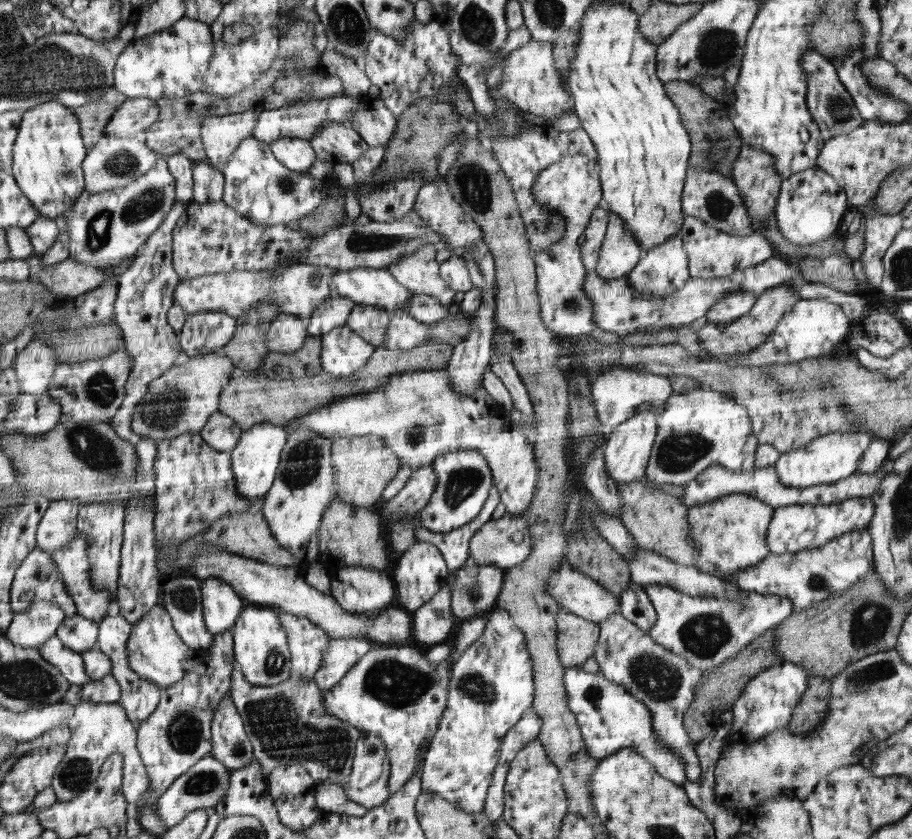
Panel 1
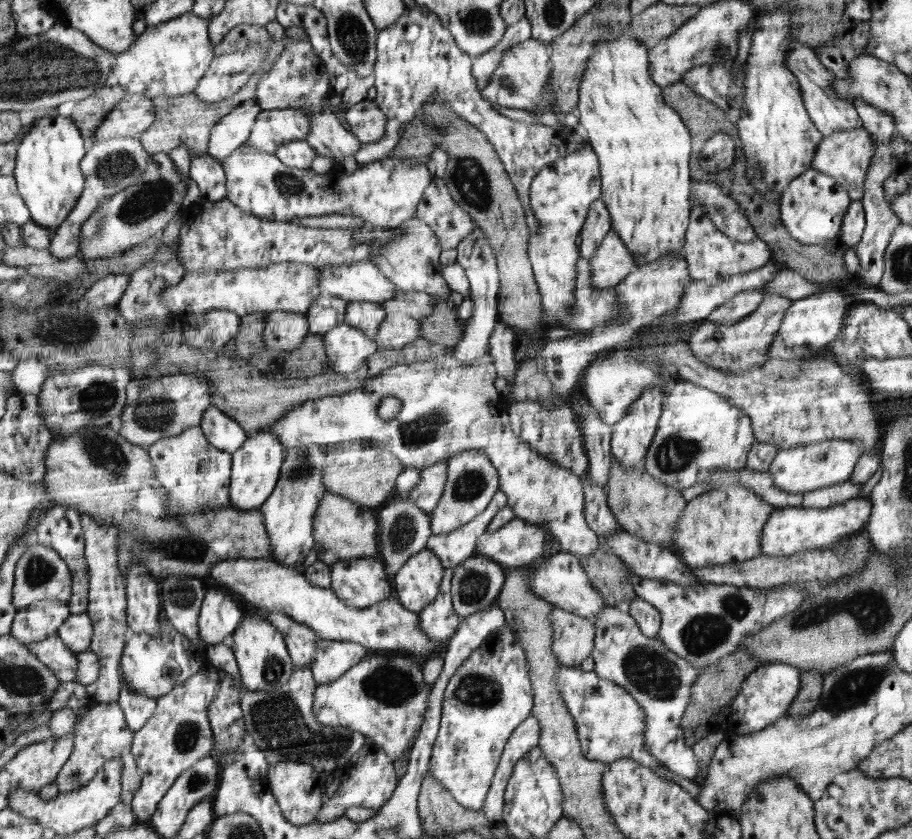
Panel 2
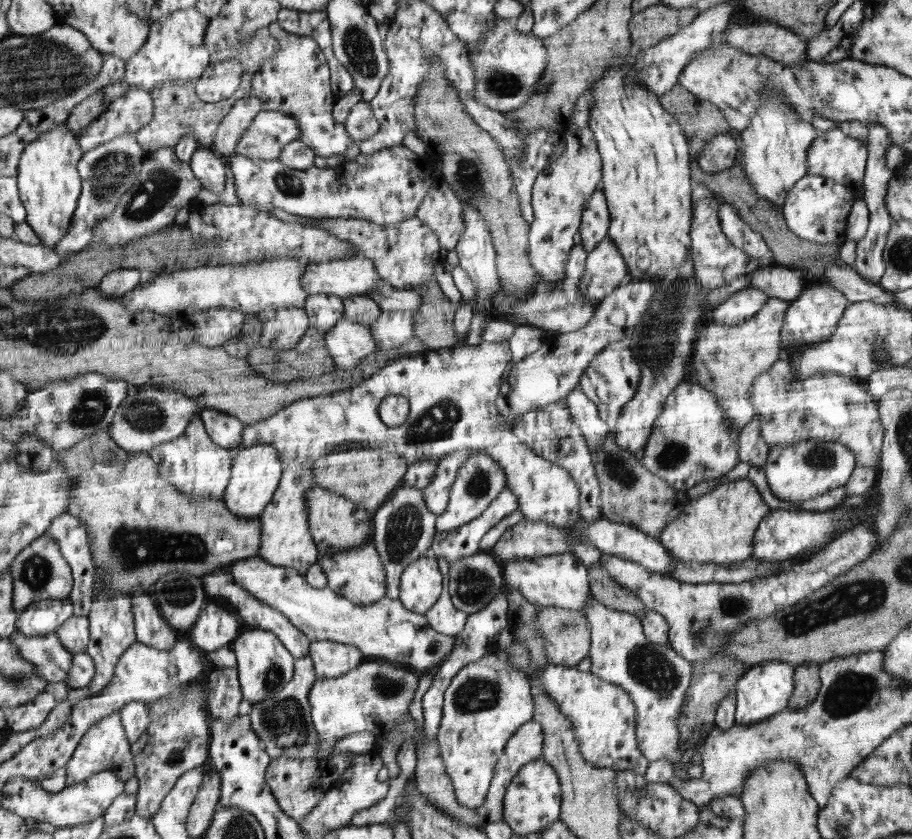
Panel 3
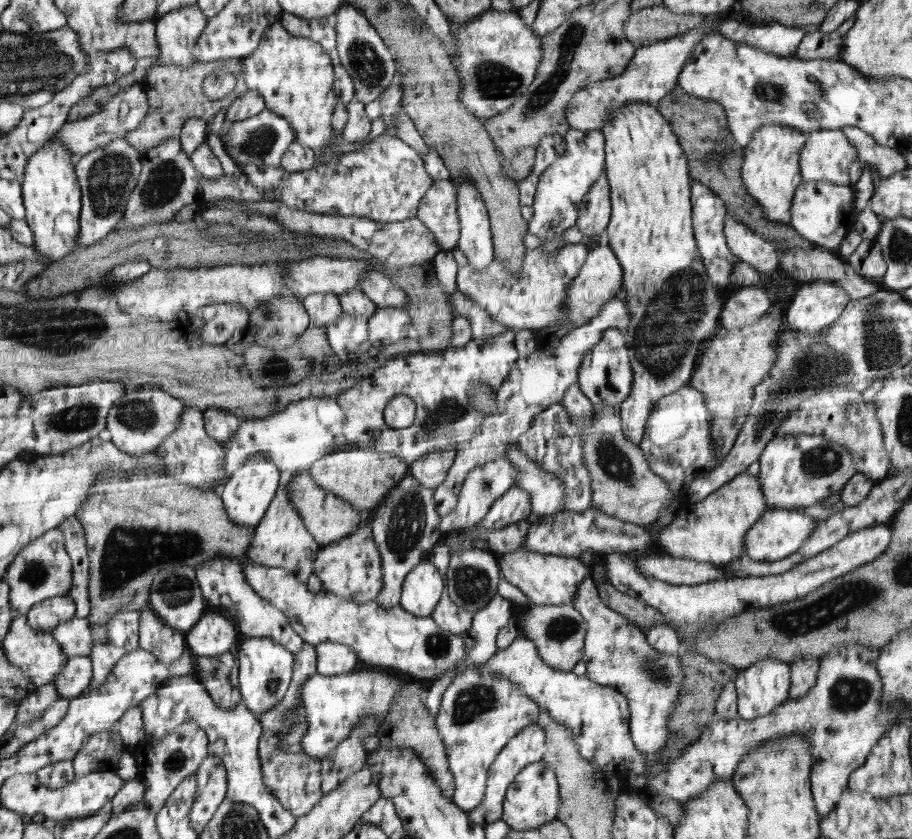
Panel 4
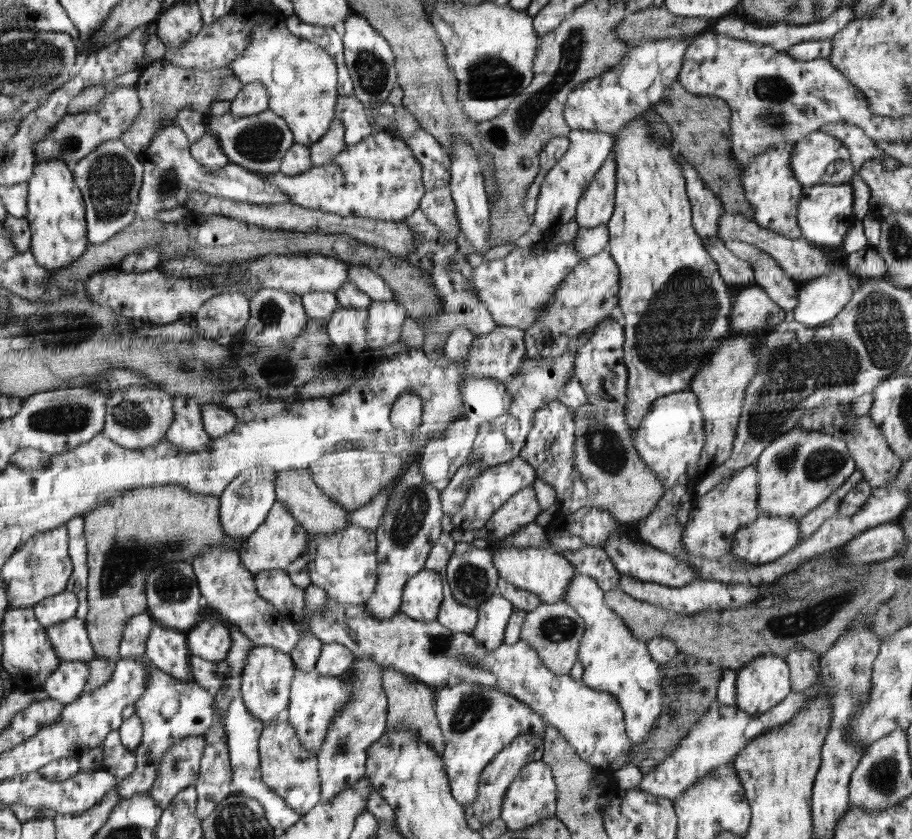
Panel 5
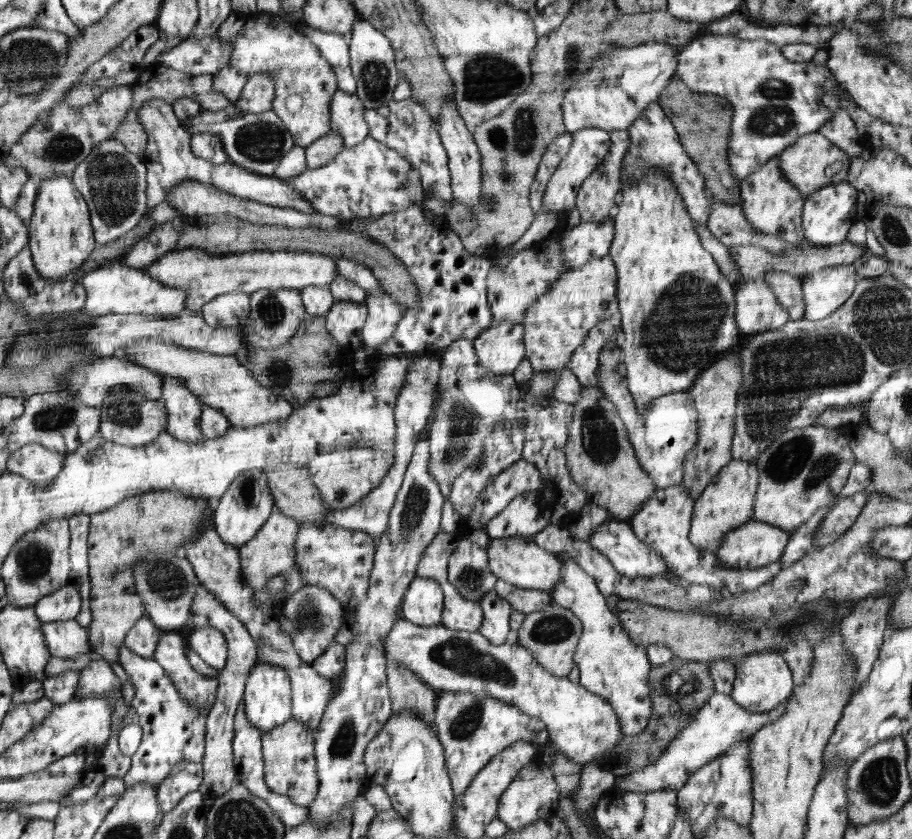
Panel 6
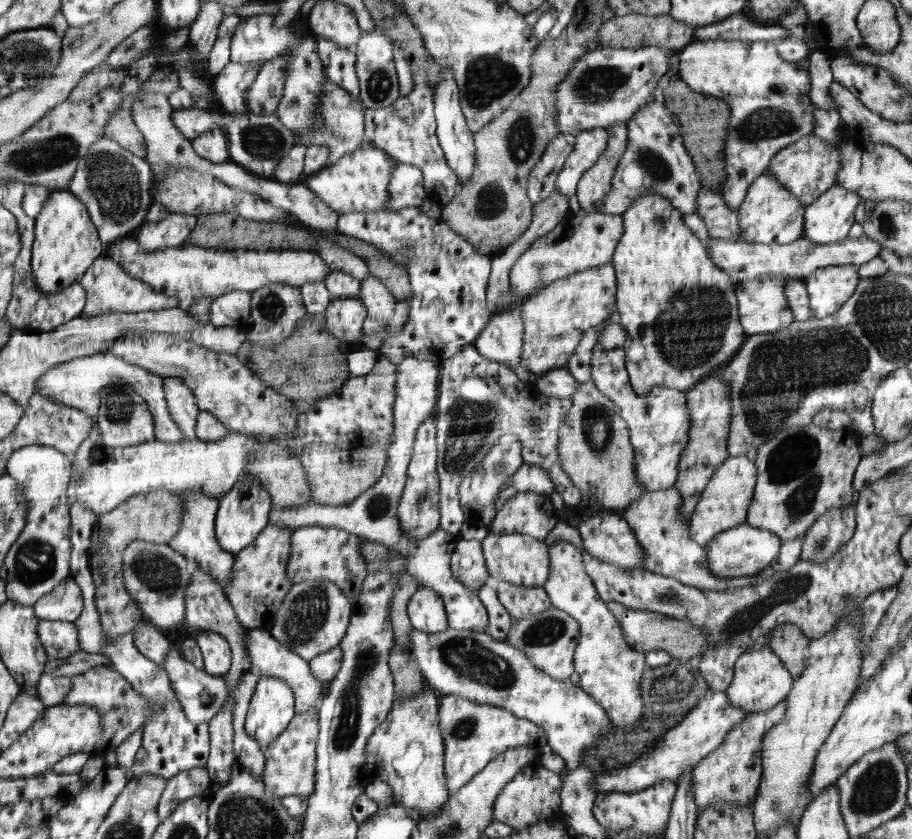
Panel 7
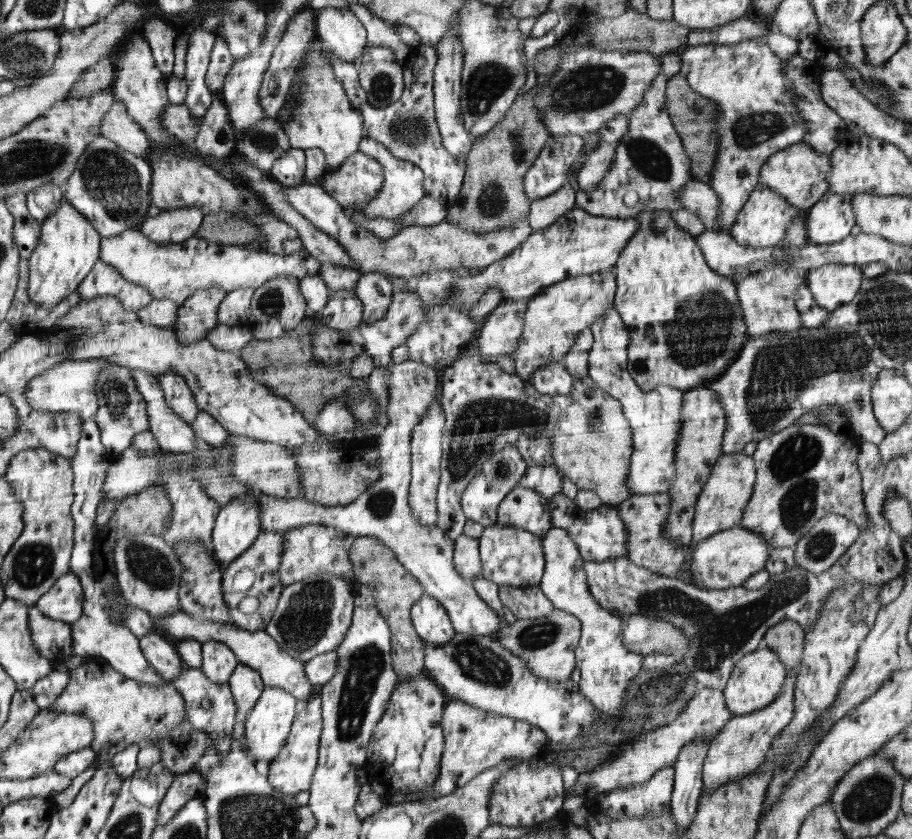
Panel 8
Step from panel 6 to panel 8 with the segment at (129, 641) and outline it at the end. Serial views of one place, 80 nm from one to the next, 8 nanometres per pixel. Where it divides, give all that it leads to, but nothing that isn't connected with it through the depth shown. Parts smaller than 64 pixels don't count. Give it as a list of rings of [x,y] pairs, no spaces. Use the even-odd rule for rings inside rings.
[[[154,630],[141,636],[138,641],[146,660],[152,665],[155,672],[158,671],[158,674],[165,678],[165,682],[171,682],[183,670],[178,647],[174,647]]]

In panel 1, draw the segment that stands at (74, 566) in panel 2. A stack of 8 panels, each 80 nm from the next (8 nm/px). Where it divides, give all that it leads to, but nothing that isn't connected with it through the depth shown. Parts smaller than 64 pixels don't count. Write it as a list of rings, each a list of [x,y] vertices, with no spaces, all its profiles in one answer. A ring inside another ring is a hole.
[[[70,500],[52,502],[43,514],[43,522],[39,523],[35,536],[37,546],[46,551],[54,552],[64,548],[74,537],[77,530],[77,514],[79,504]]]

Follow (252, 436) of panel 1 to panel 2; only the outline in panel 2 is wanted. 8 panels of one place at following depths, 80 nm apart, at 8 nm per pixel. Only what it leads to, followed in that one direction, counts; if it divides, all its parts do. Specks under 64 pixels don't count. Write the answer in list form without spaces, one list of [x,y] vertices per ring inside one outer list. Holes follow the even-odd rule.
[[[268,430],[248,433],[242,448],[232,454],[230,485],[230,505],[232,508],[241,511],[254,511],[260,510],[267,503],[282,475],[285,452],[283,442],[275,433],[268,432]]]

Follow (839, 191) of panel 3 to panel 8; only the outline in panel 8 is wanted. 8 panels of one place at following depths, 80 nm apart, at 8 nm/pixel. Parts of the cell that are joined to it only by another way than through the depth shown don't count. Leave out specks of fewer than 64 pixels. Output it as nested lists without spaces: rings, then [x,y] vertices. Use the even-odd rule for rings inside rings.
[[[832,191],[820,198],[806,213],[806,230],[810,243],[832,244],[844,240],[855,225],[853,195]]]

